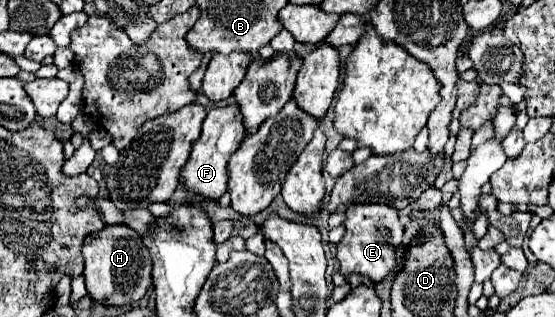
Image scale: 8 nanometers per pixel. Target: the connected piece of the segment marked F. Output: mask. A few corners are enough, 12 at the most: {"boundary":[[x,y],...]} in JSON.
{"boundary":[[237,104],[203,120],[181,170],[191,196],[219,200],[245,136]]}

